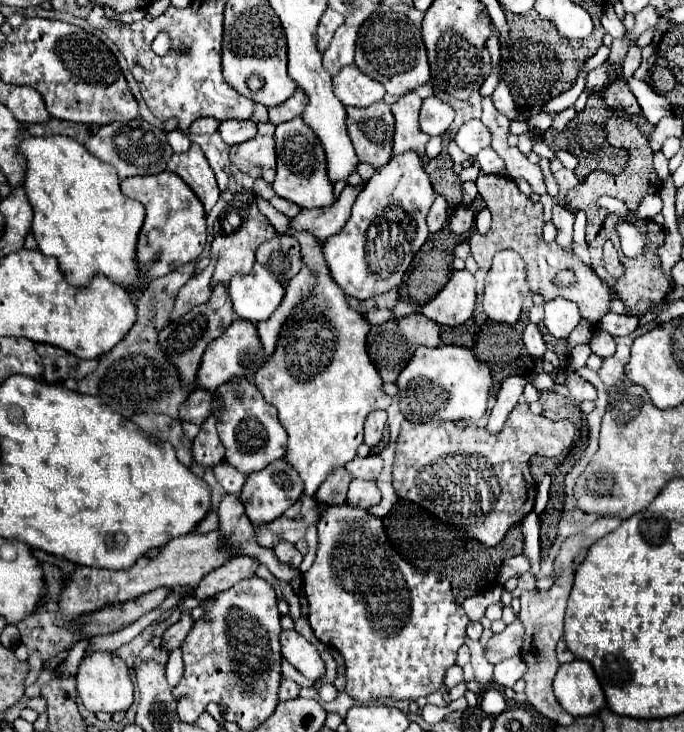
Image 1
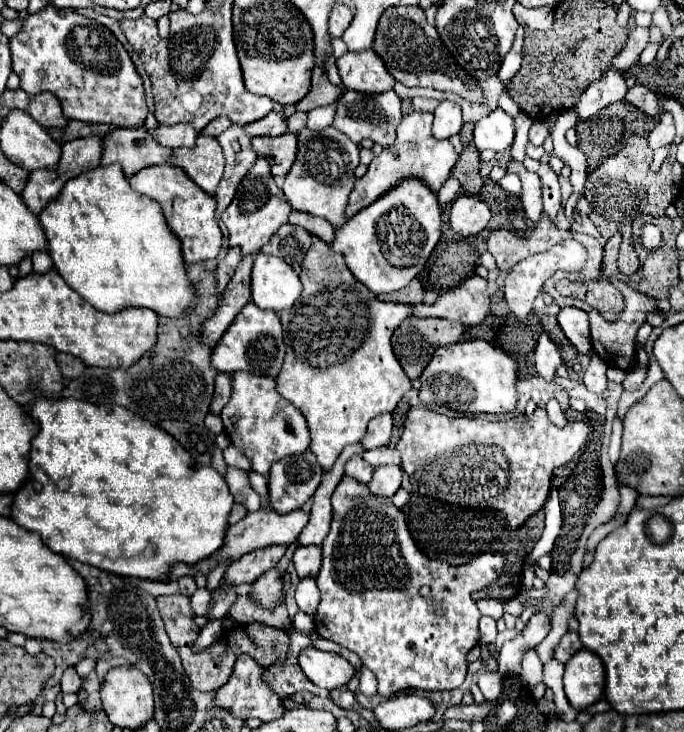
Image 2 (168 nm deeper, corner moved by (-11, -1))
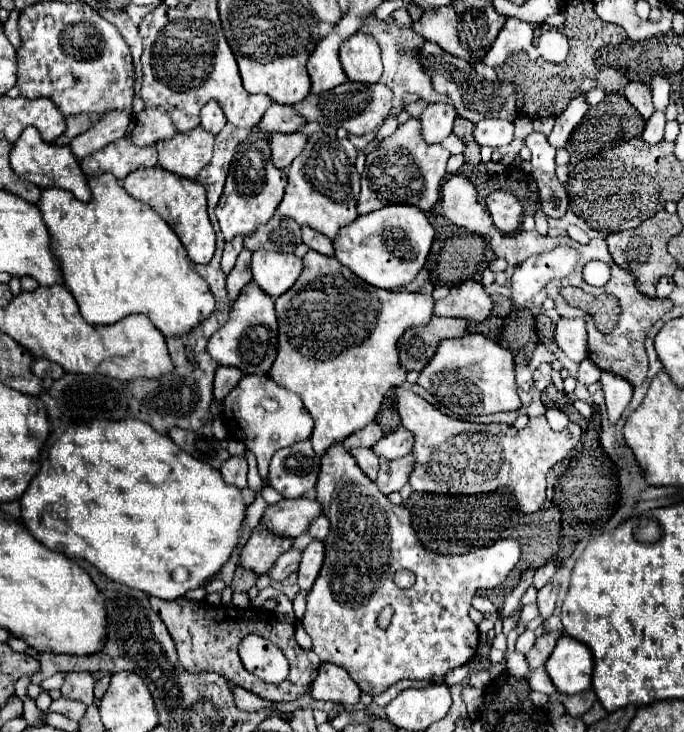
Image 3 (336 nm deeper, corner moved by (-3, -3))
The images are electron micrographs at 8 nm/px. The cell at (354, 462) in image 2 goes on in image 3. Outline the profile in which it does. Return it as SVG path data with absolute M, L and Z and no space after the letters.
M358 447L358 449L352 449L350 451L354 455L354 459L358 461L360 469L372 479L376 481L376 475L378 475L378 467L380 467L380 459L378 455L372 451L372 449L364 449L364 447Z

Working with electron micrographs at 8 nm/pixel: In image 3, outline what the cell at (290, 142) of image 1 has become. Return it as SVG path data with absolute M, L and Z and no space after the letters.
M314 133L300 157L288 169L288 185L278 211L292 217L298 225L308 225L334 239L338 229L358 217L356 203L360 195L360 175L354 163L356 147L348 139L338 139L328 133Z

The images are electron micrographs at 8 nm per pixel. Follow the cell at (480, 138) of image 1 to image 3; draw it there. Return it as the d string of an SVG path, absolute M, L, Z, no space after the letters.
M482 119L474 131L476 143L490 145L492 149L504 147L514 139L514 123L504 119Z

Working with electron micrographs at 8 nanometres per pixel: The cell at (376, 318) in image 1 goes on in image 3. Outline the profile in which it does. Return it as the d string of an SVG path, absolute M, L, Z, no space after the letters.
M464 281L454 285L450 293L436 301L434 315L438 317L464 317L468 321L484 321L492 311L492 297L478 281Z

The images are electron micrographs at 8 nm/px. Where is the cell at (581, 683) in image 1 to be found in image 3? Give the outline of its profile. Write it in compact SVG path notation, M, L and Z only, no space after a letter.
M562 635L558 639L552 657L548 657L544 667L560 693L574 695L586 691L592 683L592 653L584 643L570 635Z

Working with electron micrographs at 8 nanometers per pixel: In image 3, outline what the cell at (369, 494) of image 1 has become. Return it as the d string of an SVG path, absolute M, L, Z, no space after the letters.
M412 455L400 457L400 459L384 459L380 463L380 473L376 479L378 489L384 495L390 495L392 491L400 491L408 483L408 475L412 473Z

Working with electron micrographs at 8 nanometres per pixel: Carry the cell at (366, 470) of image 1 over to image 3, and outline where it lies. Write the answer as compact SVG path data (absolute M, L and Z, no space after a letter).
M398 427L390 435L382 437L372 449L382 459L398 459L398 457L404 457L404 455L408 455L412 451L412 433L408 429L404 429L404 427Z

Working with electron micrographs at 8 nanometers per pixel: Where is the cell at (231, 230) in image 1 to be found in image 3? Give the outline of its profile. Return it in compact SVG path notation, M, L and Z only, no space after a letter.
M254 127L248 135L248 141L238 143L236 147L236 155L230 163L230 171L226 177L224 193L216 205L216 217L226 241L236 235L250 235L258 225L268 223L284 195L284 187L288 183L286 173L272 163L268 139L270 133L262 133L258 131L258 127Z

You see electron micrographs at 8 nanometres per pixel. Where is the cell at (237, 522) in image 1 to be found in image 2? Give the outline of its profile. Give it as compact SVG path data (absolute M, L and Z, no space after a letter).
M228 467L226 483L228 483L228 487L230 487L232 495L234 495L234 503L244 505L248 513L254 513L256 509L262 507L260 495L250 487L250 481L248 481L248 477L246 477L246 473L242 469Z

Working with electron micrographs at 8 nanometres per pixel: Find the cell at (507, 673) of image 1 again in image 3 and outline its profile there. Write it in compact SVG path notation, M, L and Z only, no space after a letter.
M526 629L518 639L516 639L516 649L520 651L520 653L528 653L530 651L530 647L534 645L534 641L536 641L536 635L534 635L534 631L530 631L530 629Z

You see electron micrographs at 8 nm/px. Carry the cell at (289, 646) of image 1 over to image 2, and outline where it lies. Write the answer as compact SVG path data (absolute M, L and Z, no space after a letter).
M316 647L302 649L298 663L308 679L324 689L344 687L354 675L354 667L342 655L320 651Z

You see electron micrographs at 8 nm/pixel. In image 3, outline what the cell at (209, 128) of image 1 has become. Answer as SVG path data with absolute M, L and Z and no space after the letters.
M206 103L202 109L202 123L200 123L206 131L210 133L220 133L220 129L226 125L226 115L222 113L218 103Z

